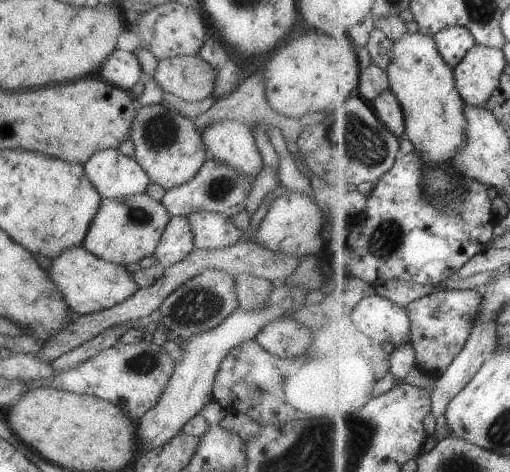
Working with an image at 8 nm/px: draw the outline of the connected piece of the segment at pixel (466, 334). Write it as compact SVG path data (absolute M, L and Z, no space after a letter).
M481 287L473 289L440 290L425 294L410 303L408 313L412 319L412 341L416 351L415 365L437 379L448 371L454 359L462 353L473 332L472 319L480 313L485 295Z

